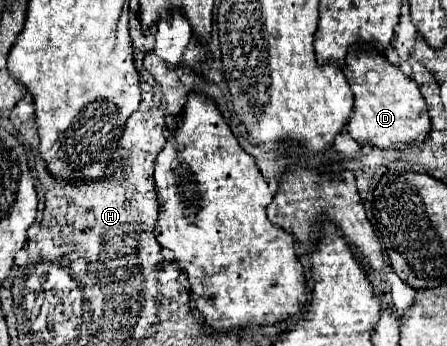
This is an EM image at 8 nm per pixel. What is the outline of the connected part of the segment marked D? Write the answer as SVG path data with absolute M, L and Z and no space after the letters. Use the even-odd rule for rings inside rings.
M350 49L342 71L346 71L346 79L354 93L354 113L346 127L354 141L378 149L404 151L428 139L430 117L420 89L398 67L390 65L384 55L376 49Z

